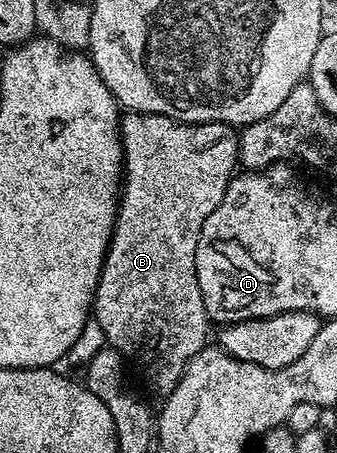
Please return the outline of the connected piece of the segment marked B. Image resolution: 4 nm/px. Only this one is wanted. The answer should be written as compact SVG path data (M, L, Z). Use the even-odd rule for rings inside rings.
M127 111L120 120L120 135L122 138L122 162L124 165L124 175L120 185L120 199L118 201L118 217L114 223L114 233L110 236L110 245L106 251L106 261L102 267L102 273L100 274L100 282L98 283L98 289L94 295L94 306L92 309L93 319L100 326L100 330L104 330L106 335L106 342L109 347L118 352L118 355L125 358L127 361L132 360L133 364L138 368L143 378L148 382L149 386L158 391L161 394L169 394L172 389L175 388L176 382L179 381L183 374L183 370L186 368L187 363L192 357L198 353L201 348L207 347L208 340L206 340L206 324L208 325L208 317L206 315L206 307L204 306L204 298L200 294L200 282L198 281L198 271L196 270L196 246L198 245L198 239L200 238L200 230L204 226L204 222L208 218L208 214L212 214L212 210L216 210L216 206L220 206L220 202L224 198L226 193L226 184L222 182L229 181L231 177L235 175L236 165L239 163L240 157L238 154L238 142L240 139L239 133L235 131L231 125L228 124L188 124L180 120L174 120L171 116L161 116L155 112L132 112Z

